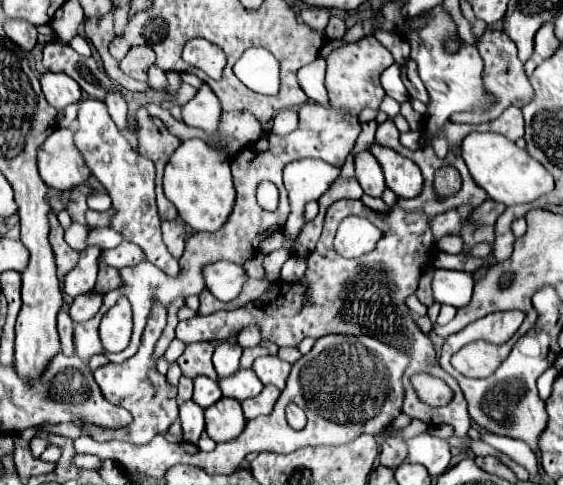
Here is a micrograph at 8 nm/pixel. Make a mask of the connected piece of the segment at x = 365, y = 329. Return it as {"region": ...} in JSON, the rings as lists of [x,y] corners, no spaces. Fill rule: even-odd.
{"region":[[[509,107],[495,121],[489,121],[483,125],[461,125],[461,123],[447,121],[441,131],[449,143],[449,153],[443,159],[439,159],[435,155],[433,147],[429,147],[429,145],[425,145],[417,151],[403,147],[399,143],[399,131],[391,119],[378,125],[375,143],[391,147],[409,159],[415,159],[415,163],[419,165],[419,169],[423,173],[423,191],[411,199],[397,199],[397,203],[387,213],[375,213],[369,207],[365,207],[361,201],[351,201],[351,199],[341,199],[341,201],[333,203],[327,209],[323,233],[317,241],[317,249],[307,259],[307,271],[301,281],[297,281],[297,283],[275,281],[273,287],[269,291],[265,291],[257,301],[251,301],[235,311],[215,311],[211,315],[195,315],[189,321],[179,321],[177,339],[185,341],[185,343],[227,341],[227,339],[235,339],[239,331],[243,331],[245,327],[251,327],[251,325],[257,325],[261,329],[263,341],[271,341],[279,347],[297,347],[305,337],[319,339],[319,337],[325,337],[331,333],[371,335],[371,337],[399,349],[401,353],[405,353],[409,357],[407,371],[403,373],[405,405],[407,407],[401,407],[401,411],[411,419],[421,419],[429,427],[437,427],[437,425],[447,423],[455,429],[457,437],[465,439],[465,397],[463,397],[463,391],[459,389],[457,381],[447,371],[441,369],[431,339],[419,329],[419,325],[415,323],[415,315],[405,305],[405,301],[409,295],[415,293],[423,265],[431,263],[435,259],[435,243],[433,243],[433,233],[429,227],[431,219],[449,211],[449,209],[457,209],[461,205],[477,207],[487,199],[487,193],[471,179],[471,175],[459,155],[459,147],[461,147],[463,137],[467,137],[473,131],[497,131],[497,133],[509,137],[511,141],[517,141],[519,137],[523,137],[523,113],[517,107]],[[443,165],[451,165],[461,173],[463,187],[453,197],[437,201],[433,187],[431,187],[433,185],[431,175]],[[343,215],[363,215],[383,231],[383,237],[377,241],[377,247],[369,255],[363,255],[361,259],[343,259],[335,253],[333,235],[335,235],[337,223],[343,221]],[[417,371],[427,371],[427,373],[433,373],[433,375],[445,379],[447,385],[455,391],[453,401],[447,407],[437,407],[437,409],[417,401],[417,395],[413,393],[413,387],[409,385],[409,377]]]}

